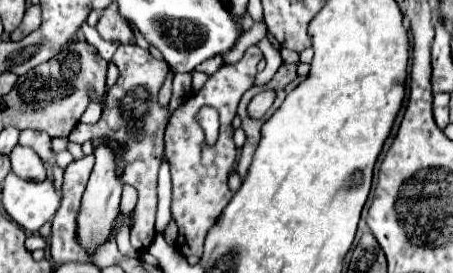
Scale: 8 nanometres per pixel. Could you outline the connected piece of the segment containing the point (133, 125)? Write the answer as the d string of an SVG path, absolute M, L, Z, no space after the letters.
M122 44L118 46L112 64L118 68L116 90L106 92L104 112L96 124L78 124L74 132L70 132L68 140L76 144L84 144L88 140L114 140L124 150L124 172L120 176L122 184L134 186L138 190L138 202L134 208L130 240L132 246L140 252L146 250L154 240L154 220L156 220L156 180L158 170L164 160L164 128L168 124L170 112L168 106L158 104L158 90L170 72L170 66L164 60L156 60L150 52L140 46Z

